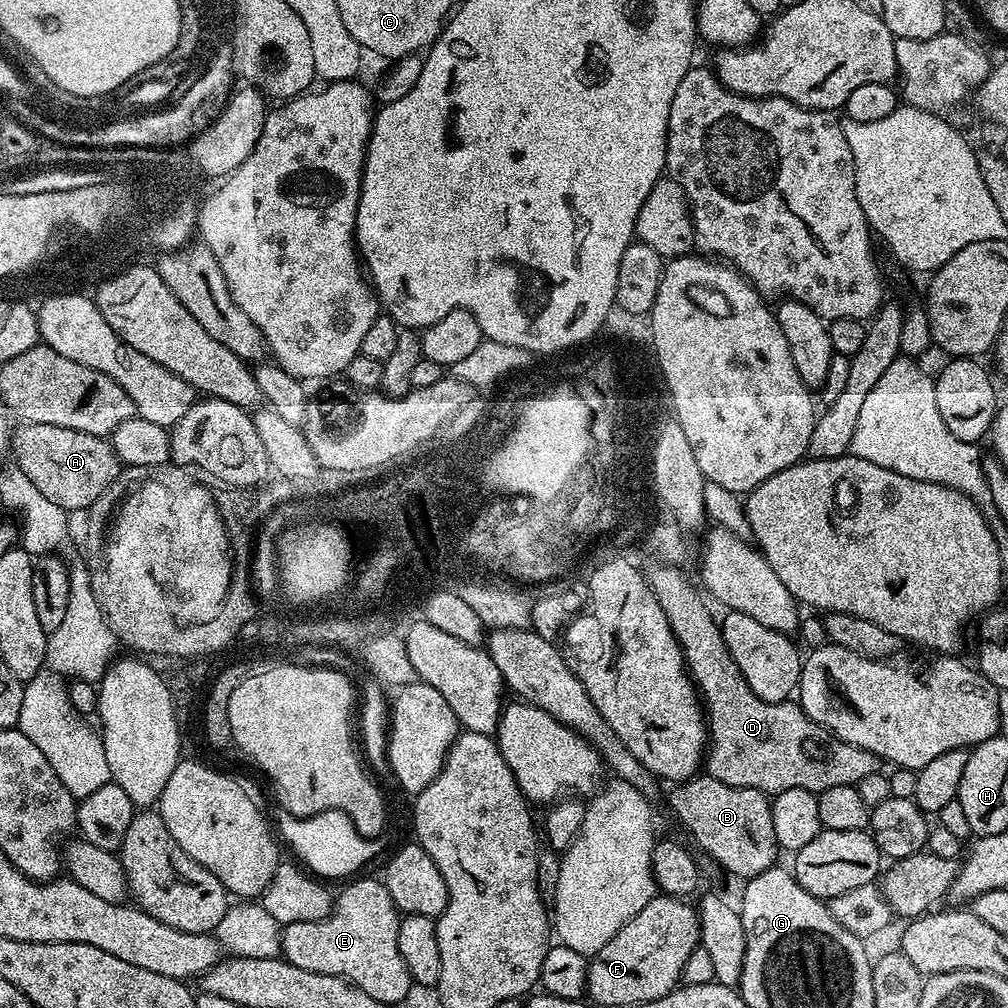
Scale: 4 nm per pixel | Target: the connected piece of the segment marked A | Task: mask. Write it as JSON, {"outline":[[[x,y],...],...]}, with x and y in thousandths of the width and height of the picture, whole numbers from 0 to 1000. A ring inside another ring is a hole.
{"outline":[[[21,420],[19,424],[10,433],[11,455],[43,492],[68,509],[74,510],[78,504],[90,505],[120,471],[119,455],[102,433],[45,421]]]}

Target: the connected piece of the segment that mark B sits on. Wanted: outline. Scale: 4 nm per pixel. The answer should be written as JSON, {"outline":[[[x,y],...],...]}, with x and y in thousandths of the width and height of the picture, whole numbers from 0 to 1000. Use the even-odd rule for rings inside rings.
{"outline":[[[691,768],[668,782],[671,783],[663,790],[668,808],[687,828],[693,844],[710,854],[719,866],[745,871],[771,856],[766,795],[759,787],[747,782],[720,780],[720,776],[712,776],[712,772],[701,768]]]}

